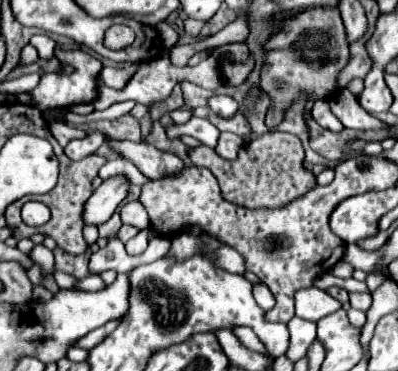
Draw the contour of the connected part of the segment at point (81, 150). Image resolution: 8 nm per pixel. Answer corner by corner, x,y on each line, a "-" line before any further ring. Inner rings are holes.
91,133
91,135
87,135
85,139
75,139
75,141
71,141
67,147
65,147
65,155
69,157
69,159
73,159
73,161
79,161
79,159
83,159
83,157
87,157
87,155
93,155
101,145
103,145
103,135
101,133

